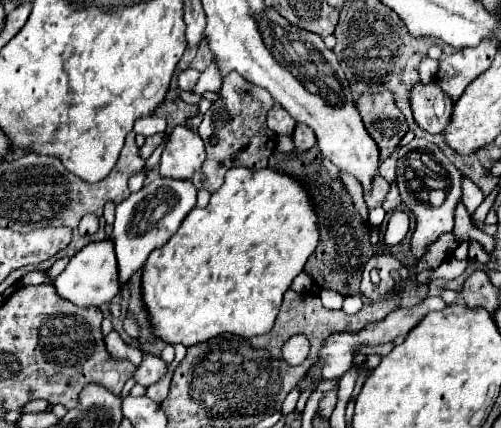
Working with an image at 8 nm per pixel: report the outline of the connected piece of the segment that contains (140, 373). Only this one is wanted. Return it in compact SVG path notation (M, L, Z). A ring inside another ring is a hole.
M143 356L141 366L135 370L135 380L137 384L147 388L157 380L161 380L165 376L165 370L167 370L167 364L159 356Z

